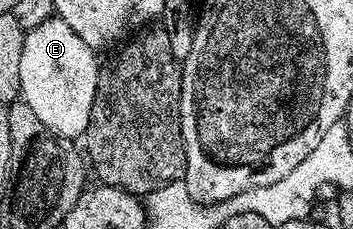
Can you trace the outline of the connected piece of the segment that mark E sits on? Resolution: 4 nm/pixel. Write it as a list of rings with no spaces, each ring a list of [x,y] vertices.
[[[57,16],[42,20],[38,28],[27,31],[22,44],[22,60],[18,67],[20,98],[56,134],[73,140],[79,139],[90,124],[90,108],[98,84],[101,63],[96,62],[97,51],[87,46]]]

